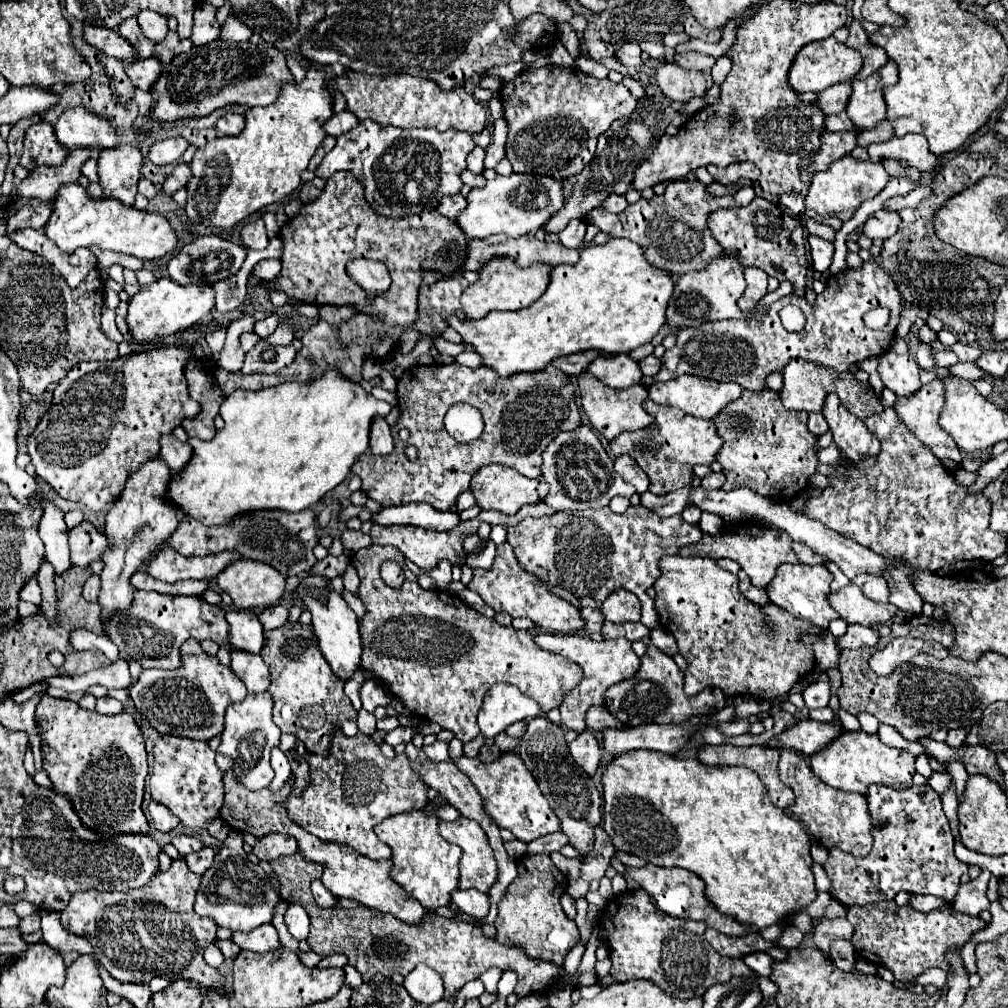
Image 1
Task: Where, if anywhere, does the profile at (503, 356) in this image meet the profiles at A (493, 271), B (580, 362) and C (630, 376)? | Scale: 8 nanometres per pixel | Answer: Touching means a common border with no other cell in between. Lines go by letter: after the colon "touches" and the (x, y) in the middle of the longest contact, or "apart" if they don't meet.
A: touches (517, 309)
B: touches (574, 353)
C: touches (614, 353)

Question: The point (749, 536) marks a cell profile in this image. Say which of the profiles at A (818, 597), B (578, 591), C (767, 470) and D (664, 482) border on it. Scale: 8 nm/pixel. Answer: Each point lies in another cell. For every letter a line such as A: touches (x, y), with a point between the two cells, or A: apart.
A: touches (777, 569)
B: touches (691, 544)
C: apart
D: apart

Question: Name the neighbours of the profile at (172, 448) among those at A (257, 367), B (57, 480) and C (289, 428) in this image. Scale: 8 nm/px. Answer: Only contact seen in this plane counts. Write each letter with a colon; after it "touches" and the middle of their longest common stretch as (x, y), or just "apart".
A: apart
B: touches (159, 442)
C: touches (188, 460)

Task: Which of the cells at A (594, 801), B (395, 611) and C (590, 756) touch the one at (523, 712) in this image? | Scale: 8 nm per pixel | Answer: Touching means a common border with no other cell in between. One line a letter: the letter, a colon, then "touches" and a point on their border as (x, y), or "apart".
A: touches (535, 717)
B: touches (512, 685)
C: apart

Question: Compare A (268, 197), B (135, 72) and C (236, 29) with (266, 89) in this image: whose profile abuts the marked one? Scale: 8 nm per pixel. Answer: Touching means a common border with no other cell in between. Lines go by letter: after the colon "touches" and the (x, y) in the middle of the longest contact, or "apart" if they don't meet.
A: touches (275, 99)
B: touches (157, 77)
C: touches (233, 41)

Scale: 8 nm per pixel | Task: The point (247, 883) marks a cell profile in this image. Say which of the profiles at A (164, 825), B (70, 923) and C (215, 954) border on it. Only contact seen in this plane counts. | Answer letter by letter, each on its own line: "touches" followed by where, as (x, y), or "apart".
A: apart
B: touches (199, 913)
C: apart

